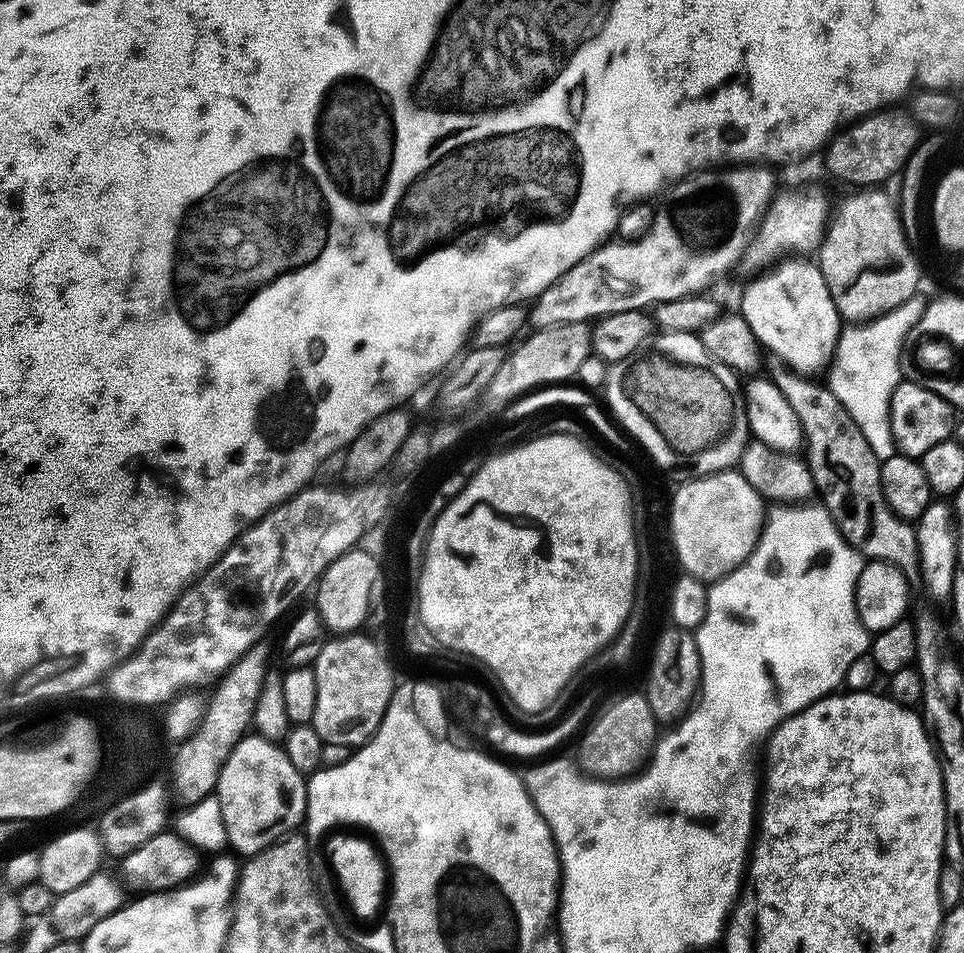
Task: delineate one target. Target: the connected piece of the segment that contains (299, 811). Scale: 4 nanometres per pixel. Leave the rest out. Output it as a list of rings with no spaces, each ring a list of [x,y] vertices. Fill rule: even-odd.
[[[255,734],[245,735],[226,758],[216,783],[215,796],[222,806],[229,845],[245,857],[295,833],[305,823],[308,811],[308,786],[305,773],[288,761],[283,747]]]

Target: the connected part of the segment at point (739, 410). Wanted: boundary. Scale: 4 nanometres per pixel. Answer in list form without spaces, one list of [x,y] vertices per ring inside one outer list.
[[[661,331],[660,335],[660,360],[636,360],[632,355],[630,356],[630,364],[624,368],[624,374],[622,374],[622,392],[628,394],[628,400],[630,402],[636,402],[636,408],[642,412],[642,418],[650,420],[660,435],[663,446],[670,446],[676,448],[680,452],[680,458],[672,460],[670,462],[670,470],[682,470],[689,468],[692,471],[693,477],[697,476],[710,476],[714,472],[726,472],[735,469],[740,463],[740,459],[744,454],[744,449],[748,447],[750,443],[750,429],[748,427],[748,405],[746,403],[746,392],[739,384],[737,373],[732,369],[727,368],[724,364],[719,364],[715,358],[706,350],[706,346],[700,341],[699,335],[691,332],[667,332]]]

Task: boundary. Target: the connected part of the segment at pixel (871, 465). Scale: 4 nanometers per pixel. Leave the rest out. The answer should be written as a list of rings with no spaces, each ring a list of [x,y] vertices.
[[[783,362],[773,363],[770,379],[773,384],[782,390],[786,402],[794,414],[798,414],[798,422],[804,431],[804,444],[808,448],[806,463],[810,474],[816,483],[816,492],[821,496],[822,507],[832,515],[836,523],[836,529],[842,534],[842,538],[849,546],[859,552],[868,560],[889,560],[891,564],[897,564],[909,578],[920,575],[920,555],[918,554],[918,542],[916,541],[915,527],[909,521],[896,515],[886,502],[882,482],[880,481],[880,465],[882,461],[870,450],[866,438],[862,438],[862,430],[854,422],[854,418],[842,406],[842,402],[833,394],[831,387],[814,384],[807,375],[794,372]]]

